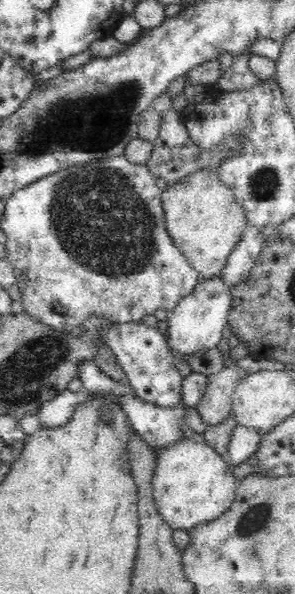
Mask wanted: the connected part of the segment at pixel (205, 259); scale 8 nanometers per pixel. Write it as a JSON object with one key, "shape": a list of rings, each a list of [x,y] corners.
{"shape":[[[204,168],[168,185],[162,203],[169,236],[203,279],[220,275],[247,227],[246,213],[216,171]]]}

